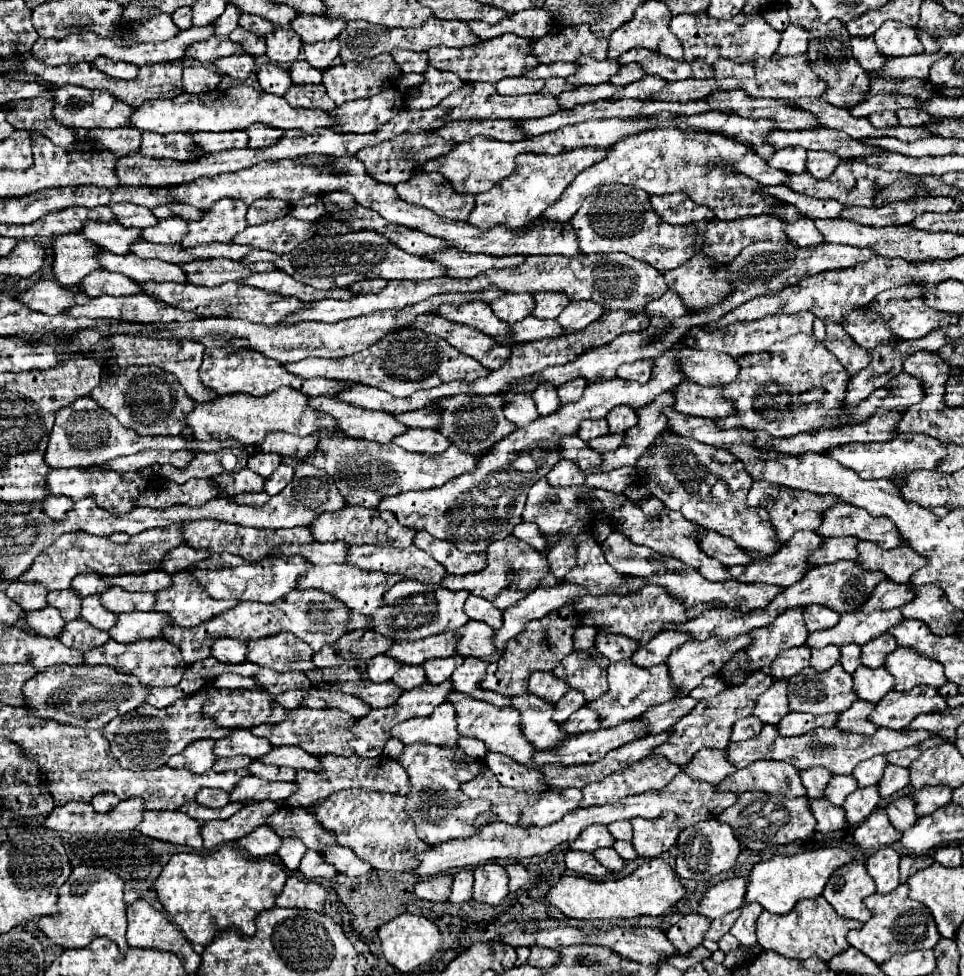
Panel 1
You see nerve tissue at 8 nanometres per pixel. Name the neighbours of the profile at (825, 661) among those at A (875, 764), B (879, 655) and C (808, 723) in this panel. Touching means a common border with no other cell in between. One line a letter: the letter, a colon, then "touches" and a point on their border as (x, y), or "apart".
A: apart
B: apart
C: apart

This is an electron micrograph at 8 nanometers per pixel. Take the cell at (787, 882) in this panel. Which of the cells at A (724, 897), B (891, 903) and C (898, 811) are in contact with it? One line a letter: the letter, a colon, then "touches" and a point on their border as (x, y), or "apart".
A: touches (746, 890)
B: apart
C: apart

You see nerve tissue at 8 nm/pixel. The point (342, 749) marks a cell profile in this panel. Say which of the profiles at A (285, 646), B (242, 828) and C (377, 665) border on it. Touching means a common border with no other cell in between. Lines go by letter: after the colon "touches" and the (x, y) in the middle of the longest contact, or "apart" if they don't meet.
A: apart
B: apart
C: apart

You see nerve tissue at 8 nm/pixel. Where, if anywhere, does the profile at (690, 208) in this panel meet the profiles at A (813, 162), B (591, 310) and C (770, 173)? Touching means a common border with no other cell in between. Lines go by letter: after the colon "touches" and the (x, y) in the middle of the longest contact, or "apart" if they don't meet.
A: apart
B: apart
C: apart

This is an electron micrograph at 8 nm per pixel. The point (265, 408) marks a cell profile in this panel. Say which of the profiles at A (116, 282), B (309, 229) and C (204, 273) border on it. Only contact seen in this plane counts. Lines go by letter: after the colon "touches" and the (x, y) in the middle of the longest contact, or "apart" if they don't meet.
A: apart
B: apart
C: apart

